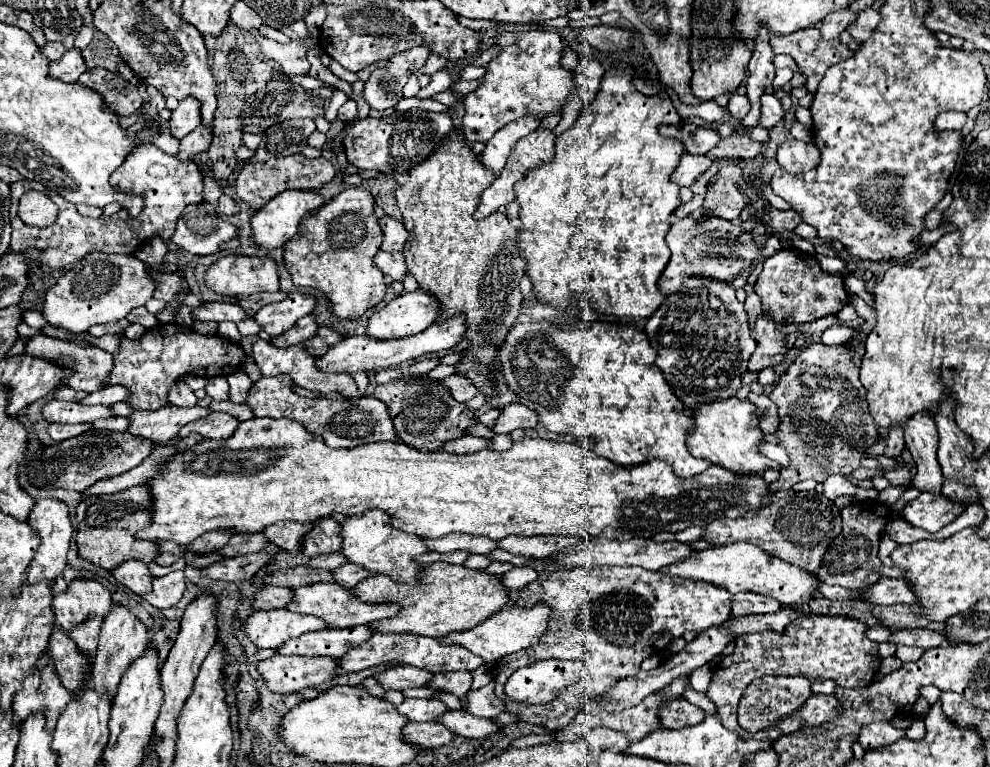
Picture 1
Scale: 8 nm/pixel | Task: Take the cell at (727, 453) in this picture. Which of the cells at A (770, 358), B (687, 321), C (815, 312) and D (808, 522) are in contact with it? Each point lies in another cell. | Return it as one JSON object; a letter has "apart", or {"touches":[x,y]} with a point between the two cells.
{"A":"apart","B":{"touches":[712,399]},"C":"apart","D":"apart"}

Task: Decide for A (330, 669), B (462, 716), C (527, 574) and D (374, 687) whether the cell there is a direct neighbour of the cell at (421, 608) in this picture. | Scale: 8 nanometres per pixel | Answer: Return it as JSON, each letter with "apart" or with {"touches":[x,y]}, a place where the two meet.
{"A":"apart","B":"apart","C":{"touches":[503,583]},"D":"apart"}

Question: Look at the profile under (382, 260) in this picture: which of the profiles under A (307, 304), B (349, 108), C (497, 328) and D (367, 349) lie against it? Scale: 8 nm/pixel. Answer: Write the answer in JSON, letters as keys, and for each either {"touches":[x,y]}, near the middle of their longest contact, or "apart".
{"A":"apart","B":"apart","C":{"touches":[406,263]},"D":"apart"}

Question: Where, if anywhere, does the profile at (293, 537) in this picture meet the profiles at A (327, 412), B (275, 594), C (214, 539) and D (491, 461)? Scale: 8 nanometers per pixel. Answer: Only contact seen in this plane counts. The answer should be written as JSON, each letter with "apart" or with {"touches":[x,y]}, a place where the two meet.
{"A":"apart","B":"apart","C":"apart","D":{"touches":[288,520]}}

